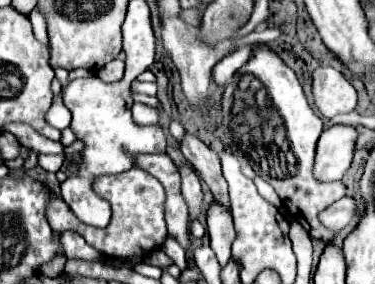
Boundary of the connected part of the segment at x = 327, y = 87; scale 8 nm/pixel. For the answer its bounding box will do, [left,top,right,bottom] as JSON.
[313,67,357,117]

